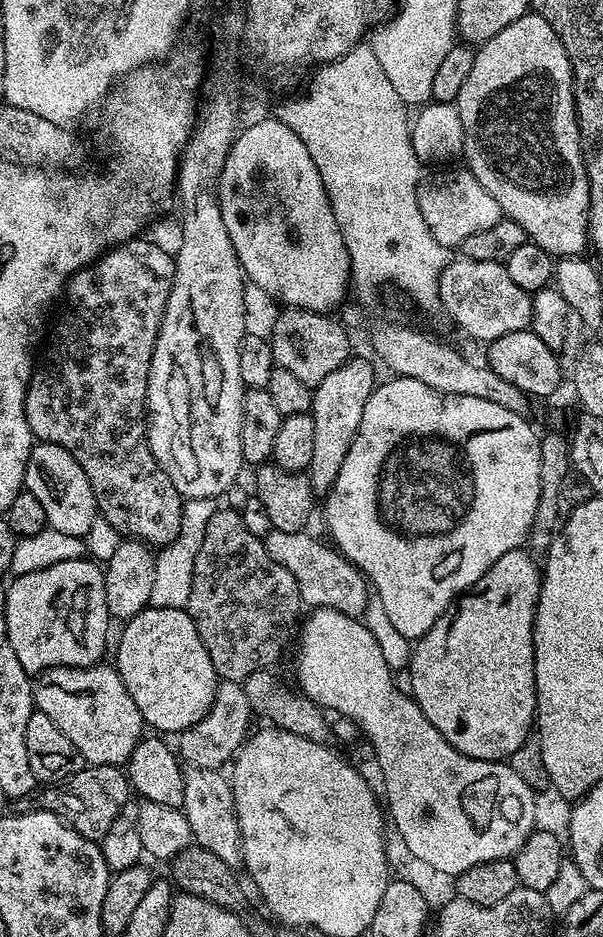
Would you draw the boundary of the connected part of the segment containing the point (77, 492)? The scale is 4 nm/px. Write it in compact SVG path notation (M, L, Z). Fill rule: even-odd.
M33 443L30 458L26 462L24 488L34 494L38 502L42 502L43 508L46 509L48 527L62 530L62 534L84 537L98 514L94 490L90 486L90 478L86 478L86 470L82 470L76 459L66 450L62 450L62 446Z

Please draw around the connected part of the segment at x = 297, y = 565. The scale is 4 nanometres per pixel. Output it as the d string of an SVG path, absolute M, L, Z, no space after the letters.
M273 528L263 537L264 546L274 562L290 570L300 591L301 601L309 609L329 608L347 616L363 617L370 586L360 569L341 556L335 547L311 536L311 531L291 532Z

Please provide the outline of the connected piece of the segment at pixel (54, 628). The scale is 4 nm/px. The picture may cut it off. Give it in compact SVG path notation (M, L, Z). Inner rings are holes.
M91 558L54 562L46 570L22 574L3 593L6 598L6 634L14 655L22 662L22 670L39 674L48 668L89 668L105 659L104 647L108 644L108 603L104 589L104 568Z

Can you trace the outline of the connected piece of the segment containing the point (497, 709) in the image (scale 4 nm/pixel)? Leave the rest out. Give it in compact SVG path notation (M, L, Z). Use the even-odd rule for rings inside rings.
M523 547L502 554L502 558L498 558L498 562L494 562L494 566L490 566L490 570L486 570L486 574L482 574L482 578L478 578L475 586L468 589L451 608L442 613L438 622L434 622L434 626L430 626L430 630L425 636L415 641L412 658L408 661L406 672L407 675L412 675L412 688L410 687L412 699L422 710L422 714L426 714L426 718L430 718L430 726L434 726L434 730L438 730L438 734L442 734L442 738L446 738L446 742L450 742L450 746L454 746L454 750L458 750L470 758L507 761L514 754L514 750L518 750L518 746L522 746L522 742L530 739L534 732L536 723L536 675L534 674L532 627L536 624L536 603L540 597L540 582L542 579L541 565L538 560L536 564L535 559L537 560L537 557Z

